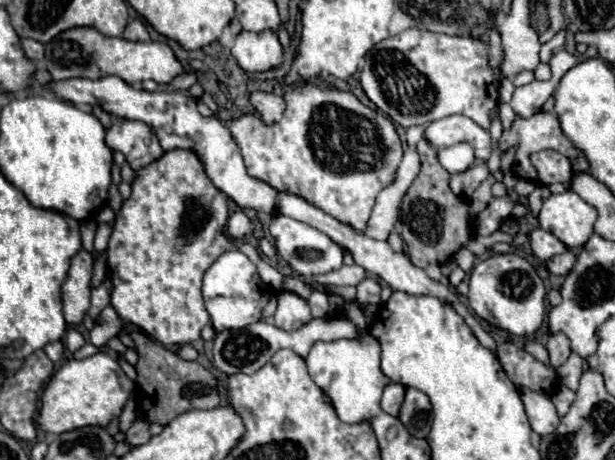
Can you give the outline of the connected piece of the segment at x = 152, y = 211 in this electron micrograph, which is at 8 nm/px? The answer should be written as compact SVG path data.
M168 150L162 154L162 158L154 160L146 168L136 170L134 182L132 182L132 194L122 204L120 216L114 222L114 232L108 242L108 268L112 274L112 306L118 312L118 316L134 326L138 326L142 332L146 332L150 338L158 340L162 346L182 346L192 344L200 338L202 328L210 322L210 316L206 312L200 288L202 288L202 276L206 268L226 250L240 250L244 252L256 266L260 278L270 284L274 290L280 290L284 276L270 266L266 260L262 260L260 252L254 246L236 246L238 242L224 234L224 226L228 220L228 206L222 192L208 180L202 162L192 150Z

